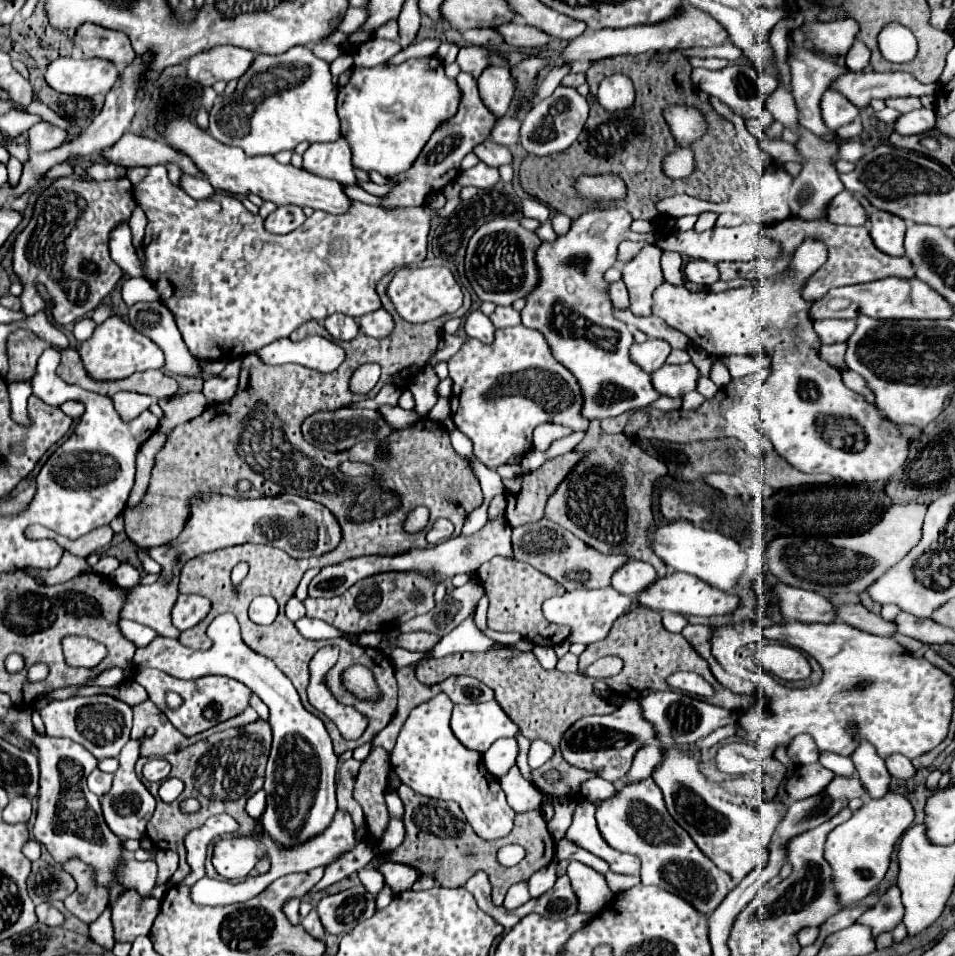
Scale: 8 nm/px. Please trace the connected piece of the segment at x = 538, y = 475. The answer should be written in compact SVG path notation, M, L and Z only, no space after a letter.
M571 451L565 455L559 455L555 459L545 461L539 469L525 473L521 477L513 479L505 479L505 497L507 497L507 511L505 511L505 519L509 523L509 527L519 527L525 523L535 523L539 519L543 519L543 509L545 503L549 499L549 495L553 495L553 489L557 489L557 485L561 485L561 479L565 479L565 475L569 475L569 471L573 471L573 467L585 457L583 451Z

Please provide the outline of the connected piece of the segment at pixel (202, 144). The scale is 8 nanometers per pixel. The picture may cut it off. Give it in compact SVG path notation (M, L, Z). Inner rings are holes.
M175 119L167 127L161 127L159 133L169 141L171 147L177 151L189 155L199 171L205 175L205 179L217 189L237 195L259 195L263 201L271 201L277 207L279 205L299 205L299 207L311 207L321 209L333 215L341 215L349 211L351 199L345 195L345 185L335 179L319 177L307 169L297 169L291 163L281 165L271 155L257 155L247 157L239 147L229 147L217 143L207 131L199 129L189 119Z

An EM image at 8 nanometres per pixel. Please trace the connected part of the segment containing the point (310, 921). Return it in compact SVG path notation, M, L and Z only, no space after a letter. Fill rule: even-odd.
M313 909L303 921L301 921L301 925L303 925L303 929L309 933L309 935L313 935L315 939L325 939L325 929L321 927L321 921L319 921L319 915L317 915L317 911Z

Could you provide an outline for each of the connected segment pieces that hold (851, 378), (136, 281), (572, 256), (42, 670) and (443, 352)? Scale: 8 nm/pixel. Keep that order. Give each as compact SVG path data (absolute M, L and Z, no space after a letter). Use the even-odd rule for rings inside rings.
M845 369L845 371L843 371L843 383L845 383L849 389L861 393L869 403L873 403L873 393L869 391L869 387L865 385L865 379L861 379L861 375L857 375L855 371Z
M142 277L132 278L132 283L123 283L121 295L127 307L141 301L159 301L155 287Z
M591 209L571 223L565 237L557 237L553 243L541 243L535 255L541 281L537 289L529 293L527 305L521 311L521 323L529 329L541 331L559 363L577 377L585 399L581 413L589 421L649 407L661 397L651 383L651 375L631 361L629 347L633 335L623 321L613 317L609 305L611 299L605 293L609 283L603 281L603 273L613 267L617 245L623 239L657 239L655 233L633 233L629 229L631 221L633 217L625 209Z
M37 663L28 669L28 680L30 682L39 682L44 680L49 673L47 665L44 663Z
M443 335L441 337L441 343L437 347L437 353L431 359L431 365L439 363L439 361L447 361L449 357L453 357L459 351L459 347L463 345L463 341L465 339L463 337L457 337L457 335Z

